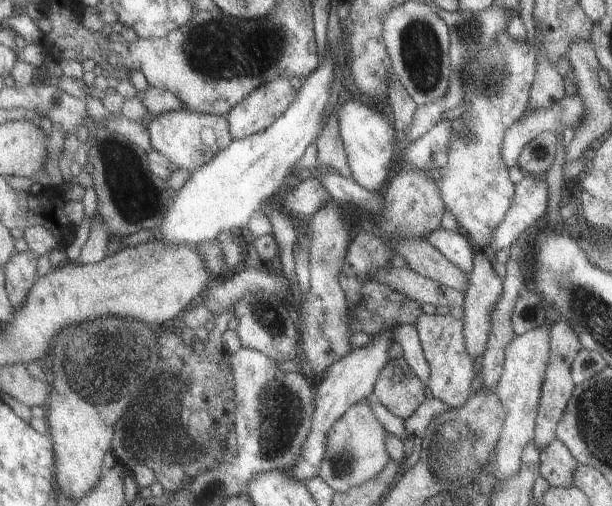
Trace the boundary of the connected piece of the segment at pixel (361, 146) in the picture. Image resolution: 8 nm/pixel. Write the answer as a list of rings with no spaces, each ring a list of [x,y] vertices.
[[[350,100],[342,106],[338,105],[341,132],[345,139],[349,162],[353,171],[353,177],[366,189],[376,192],[390,177],[392,161],[394,161],[394,143],[397,133],[392,121],[376,109],[376,105],[362,103],[362,101]]]

